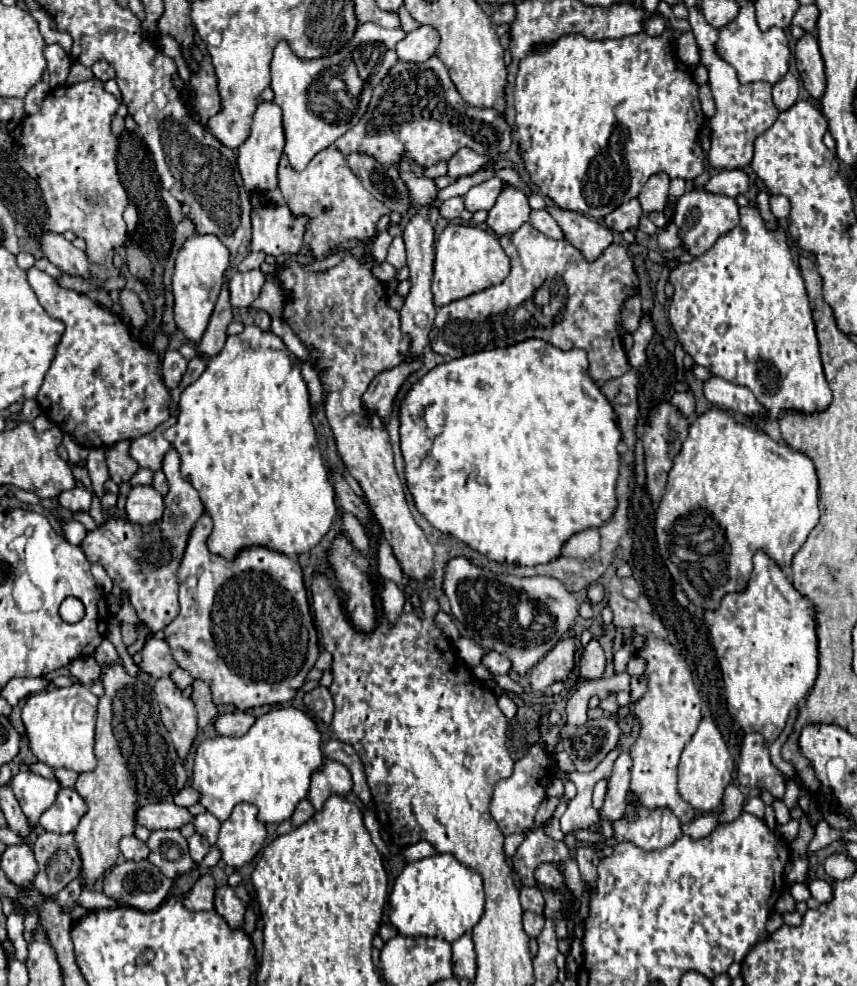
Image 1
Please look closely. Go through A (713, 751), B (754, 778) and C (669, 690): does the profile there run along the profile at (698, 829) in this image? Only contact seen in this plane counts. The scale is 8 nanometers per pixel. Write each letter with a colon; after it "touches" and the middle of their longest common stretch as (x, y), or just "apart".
A: touches (708, 811)
B: apart
C: touches (691, 820)

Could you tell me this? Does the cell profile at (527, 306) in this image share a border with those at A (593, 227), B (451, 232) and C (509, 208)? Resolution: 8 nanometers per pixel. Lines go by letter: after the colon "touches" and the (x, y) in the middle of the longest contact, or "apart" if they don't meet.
A: touches (583, 253)
B: touches (490, 285)
C: touches (514, 231)

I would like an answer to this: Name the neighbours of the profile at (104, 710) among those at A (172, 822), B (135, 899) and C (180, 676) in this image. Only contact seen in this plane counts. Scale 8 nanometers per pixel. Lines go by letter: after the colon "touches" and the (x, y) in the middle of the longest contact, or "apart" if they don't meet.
A: touches (150, 803)
B: touches (108, 870)
C: apart

